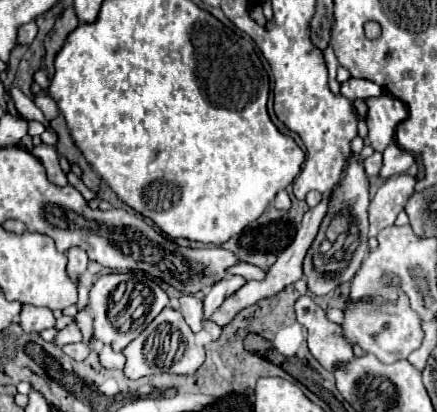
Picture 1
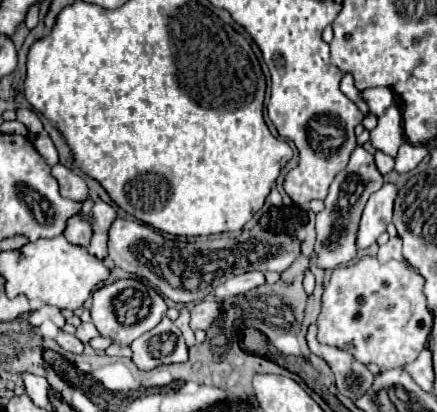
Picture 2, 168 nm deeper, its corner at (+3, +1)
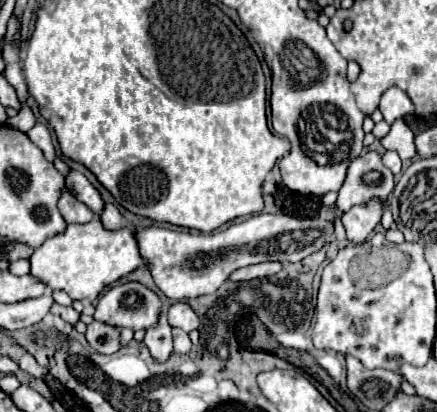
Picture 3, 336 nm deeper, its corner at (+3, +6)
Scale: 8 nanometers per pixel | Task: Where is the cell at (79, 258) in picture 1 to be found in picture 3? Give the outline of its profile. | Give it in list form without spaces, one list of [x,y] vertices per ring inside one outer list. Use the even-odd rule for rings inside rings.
[[[66,187],[60,193],[58,209],[60,209],[62,217],[66,219],[66,223],[88,223],[88,221],[94,219],[92,211],[84,203],[76,201],[76,197]]]

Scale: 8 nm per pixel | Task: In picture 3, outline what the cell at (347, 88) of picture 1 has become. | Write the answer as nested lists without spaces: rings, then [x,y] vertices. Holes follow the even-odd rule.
[[[390,87],[390,89],[382,95],[380,111],[382,111],[382,115],[384,115],[384,121],[392,125],[396,119],[404,119],[406,115],[414,115],[416,107],[412,105],[412,99],[410,99],[402,89]]]

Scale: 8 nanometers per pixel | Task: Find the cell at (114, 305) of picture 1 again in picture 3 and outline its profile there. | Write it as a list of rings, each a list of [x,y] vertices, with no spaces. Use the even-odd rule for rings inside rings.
[[[124,283],[100,295],[94,319],[114,327],[150,329],[156,325],[160,299],[154,291],[140,283]]]

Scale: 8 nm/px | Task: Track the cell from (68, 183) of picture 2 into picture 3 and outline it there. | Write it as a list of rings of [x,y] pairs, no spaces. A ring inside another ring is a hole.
[[[70,171],[70,175],[66,177],[66,185],[76,195],[78,201],[82,201],[84,205],[88,205],[92,209],[92,213],[96,217],[100,217],[100,213],[104,209],[104,201],[100,197],[98,189],[80,171]]]

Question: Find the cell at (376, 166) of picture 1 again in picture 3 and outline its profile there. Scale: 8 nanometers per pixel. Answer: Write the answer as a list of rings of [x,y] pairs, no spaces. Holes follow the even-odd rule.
[[[386,151],[384,155],[382,155],[382,159],[384,159],[384,165],[396,175],[396,177],[400,177],[400,167],[402,167],[402,161],[400,161],[400,157],[398,157],[398,153],[396,151]]]

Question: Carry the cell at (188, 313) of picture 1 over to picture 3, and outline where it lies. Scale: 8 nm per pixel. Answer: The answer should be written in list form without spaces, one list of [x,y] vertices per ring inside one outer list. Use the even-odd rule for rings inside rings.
[[[174,329],[172,337],[174,337],[174,353],[188,353],[190,351],[192,343],[190,343],[190,337],[188,337],[186,331]]]

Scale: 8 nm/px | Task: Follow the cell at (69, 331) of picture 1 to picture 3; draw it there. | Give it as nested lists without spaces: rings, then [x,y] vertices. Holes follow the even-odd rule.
[[[92,321],[88,325],[86,339],[88,339],[90,347],[102,355],[112,355],[122,347],[120,345],[120,329],[106,325],[102,321]]]

